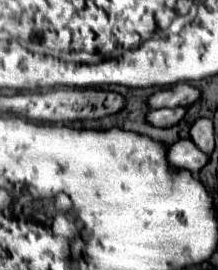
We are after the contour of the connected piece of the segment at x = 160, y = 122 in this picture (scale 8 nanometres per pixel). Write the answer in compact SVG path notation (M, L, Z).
M162 108L162 110L150 110L148 112L148 124L156 126L156 128L168 128L168 126L174 126L182 120L186 108Z

